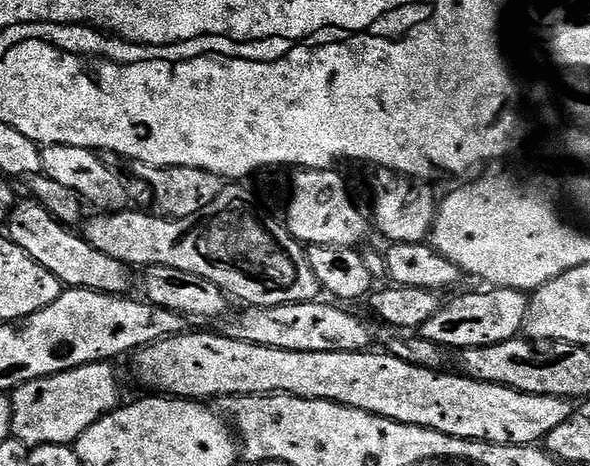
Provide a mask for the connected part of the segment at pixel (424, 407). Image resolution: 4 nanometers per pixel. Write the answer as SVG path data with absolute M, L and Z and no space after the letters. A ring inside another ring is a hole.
M185 332L173 338L163 338L161 342L155 342L153 346L145 346L144 349L135 351L136 374L140 377L142 385L149 386L152 389L149 391L159 392L161 395L171 396L181 400L208 400L204 398L219 400L222 398L251 398L261 394L293 394L296 398L313 398L314 400L322 400L323 402L336 402L340 406L358 408L362 412L377 414L378 416L389 418L402 424L421 426L422 428L433 430L439 434L445 434L451 438L461 438L462 440L470 440L471 442L489 442L495 446L534 446L543 443L544 439L548 437L548 434L554 432L554 428L558 428L558 424L566 424L566 420L570 420L574 409L573 403L567 398L518 392L514 388L506 388L505 386L490 384L489 382L479 382L460 372L455 372L456 374L444 374L445 372L441 372L440 370L427 370L421 366L406 364L406 360L398 360L393 354L387 352L381 352L381 354L372 354L373 352L365 352L362 350L358 352L286 352L278 348L262 348L258 344L246 344L242 340L234 340L220 332L217 332L217 334L192 333Z

